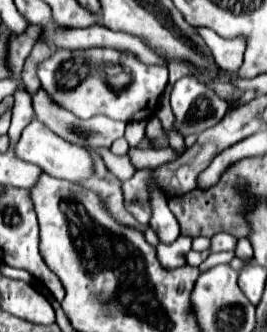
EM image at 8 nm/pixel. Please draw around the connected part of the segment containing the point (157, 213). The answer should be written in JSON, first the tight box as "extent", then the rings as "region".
{"extent":[149,183,179,243],"region":[[[149,183],[149,205],[151,205],[151,221],[149,227],[157,233],[161,243],[173,243],[179,237],[179,223],[175,215],[167,209],[167,201],[157,183]]]}

